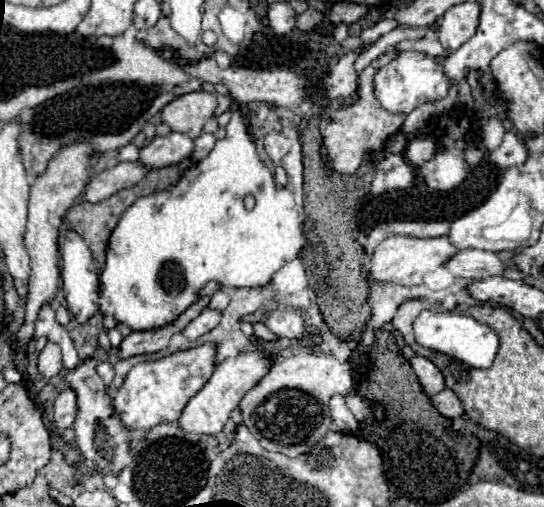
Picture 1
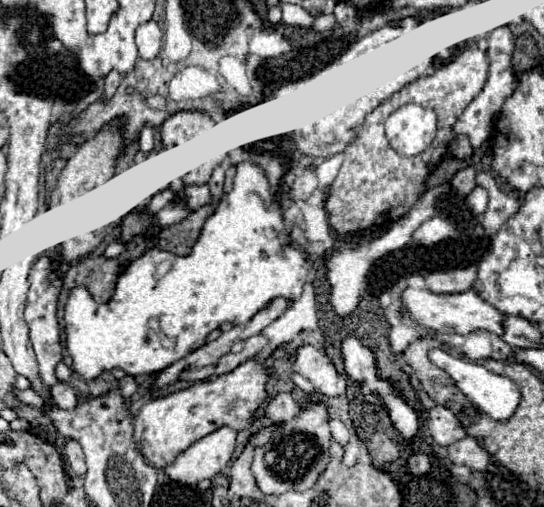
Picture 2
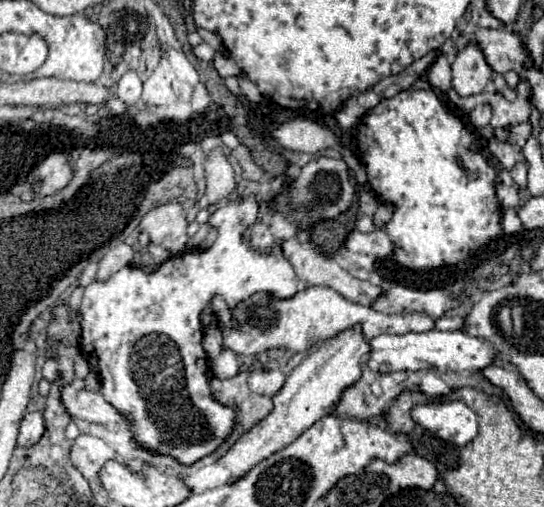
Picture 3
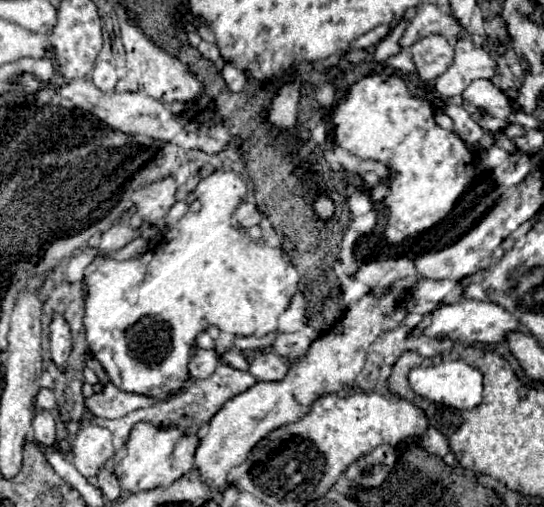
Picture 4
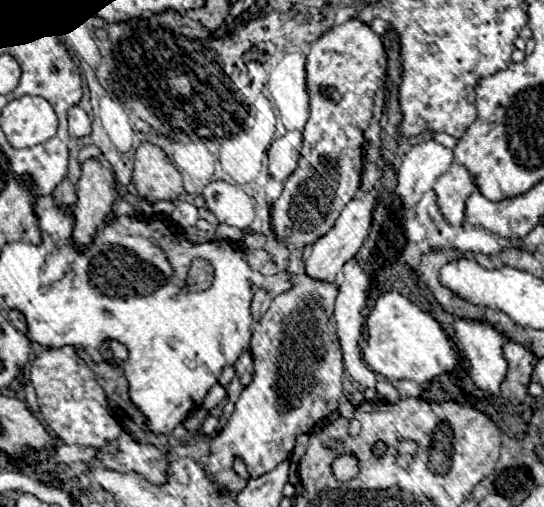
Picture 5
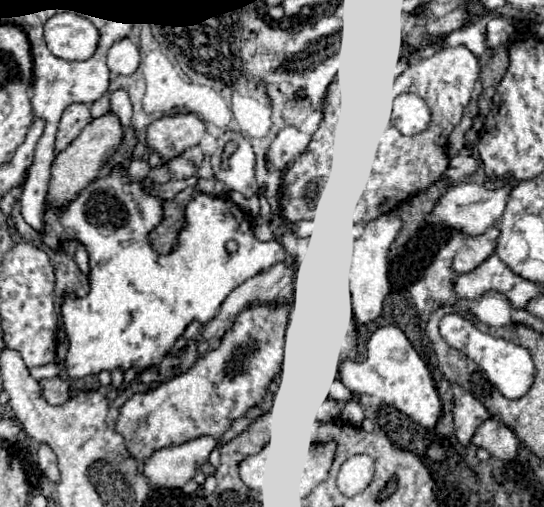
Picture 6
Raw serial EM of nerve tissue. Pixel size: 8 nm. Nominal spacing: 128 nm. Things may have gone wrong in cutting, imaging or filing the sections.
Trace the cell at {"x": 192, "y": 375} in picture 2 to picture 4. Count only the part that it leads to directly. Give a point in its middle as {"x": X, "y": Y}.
{"x": 204, "y": 360}

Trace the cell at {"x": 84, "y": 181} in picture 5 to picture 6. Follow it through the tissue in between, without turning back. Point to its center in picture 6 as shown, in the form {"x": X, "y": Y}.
{"x": 76, "y": 167}

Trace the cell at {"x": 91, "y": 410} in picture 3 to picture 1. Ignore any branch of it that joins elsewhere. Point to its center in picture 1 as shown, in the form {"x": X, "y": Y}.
{"x": 137, "y": 344}

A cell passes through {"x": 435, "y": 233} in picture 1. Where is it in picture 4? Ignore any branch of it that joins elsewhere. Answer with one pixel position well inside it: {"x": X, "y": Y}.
{"x": 380, "y": 273}

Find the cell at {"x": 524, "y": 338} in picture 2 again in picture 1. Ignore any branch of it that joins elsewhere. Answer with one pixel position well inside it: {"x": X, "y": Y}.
{"x": 468, "y": 263}

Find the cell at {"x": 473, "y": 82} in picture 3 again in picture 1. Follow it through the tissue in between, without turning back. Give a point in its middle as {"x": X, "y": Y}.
{"x": 456, "y": 27}

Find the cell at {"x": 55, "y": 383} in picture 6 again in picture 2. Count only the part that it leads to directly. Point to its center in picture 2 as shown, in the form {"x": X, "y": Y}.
{"x": 62, "y": 395}

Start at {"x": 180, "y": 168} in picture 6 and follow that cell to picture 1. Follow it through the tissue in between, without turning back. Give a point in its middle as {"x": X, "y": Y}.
{"x": 167, "y": 151}

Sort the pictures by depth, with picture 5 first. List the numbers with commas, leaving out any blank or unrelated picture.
5, 6, 2, 1, 4, 3

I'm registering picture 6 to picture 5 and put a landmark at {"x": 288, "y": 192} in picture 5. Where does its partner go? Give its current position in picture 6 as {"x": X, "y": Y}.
{"x": 294, "y": 176}

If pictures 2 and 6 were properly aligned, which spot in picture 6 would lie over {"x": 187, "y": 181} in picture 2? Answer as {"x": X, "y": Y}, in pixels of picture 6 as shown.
{"x": 160, "y": 168}

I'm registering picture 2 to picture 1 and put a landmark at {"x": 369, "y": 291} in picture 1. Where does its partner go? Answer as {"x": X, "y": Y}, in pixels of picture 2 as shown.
{"x": 378, "y": 334}

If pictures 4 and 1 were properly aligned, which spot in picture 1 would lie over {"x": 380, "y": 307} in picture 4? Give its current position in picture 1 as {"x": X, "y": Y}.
{"x": 387, "y": 262}

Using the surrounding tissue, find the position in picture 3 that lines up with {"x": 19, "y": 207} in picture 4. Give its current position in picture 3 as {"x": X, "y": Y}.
{"x": 27, "y": 211}

